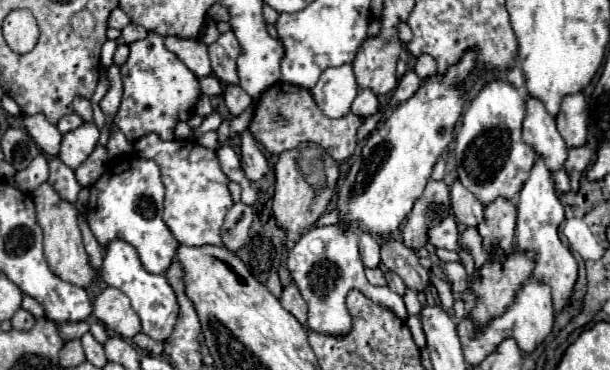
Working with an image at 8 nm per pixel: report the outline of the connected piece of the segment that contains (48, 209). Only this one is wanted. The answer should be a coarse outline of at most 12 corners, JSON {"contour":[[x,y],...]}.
{"contour":[[48,182],[34,190],[36,222],[52,272],[88,288],[74,204]]}

